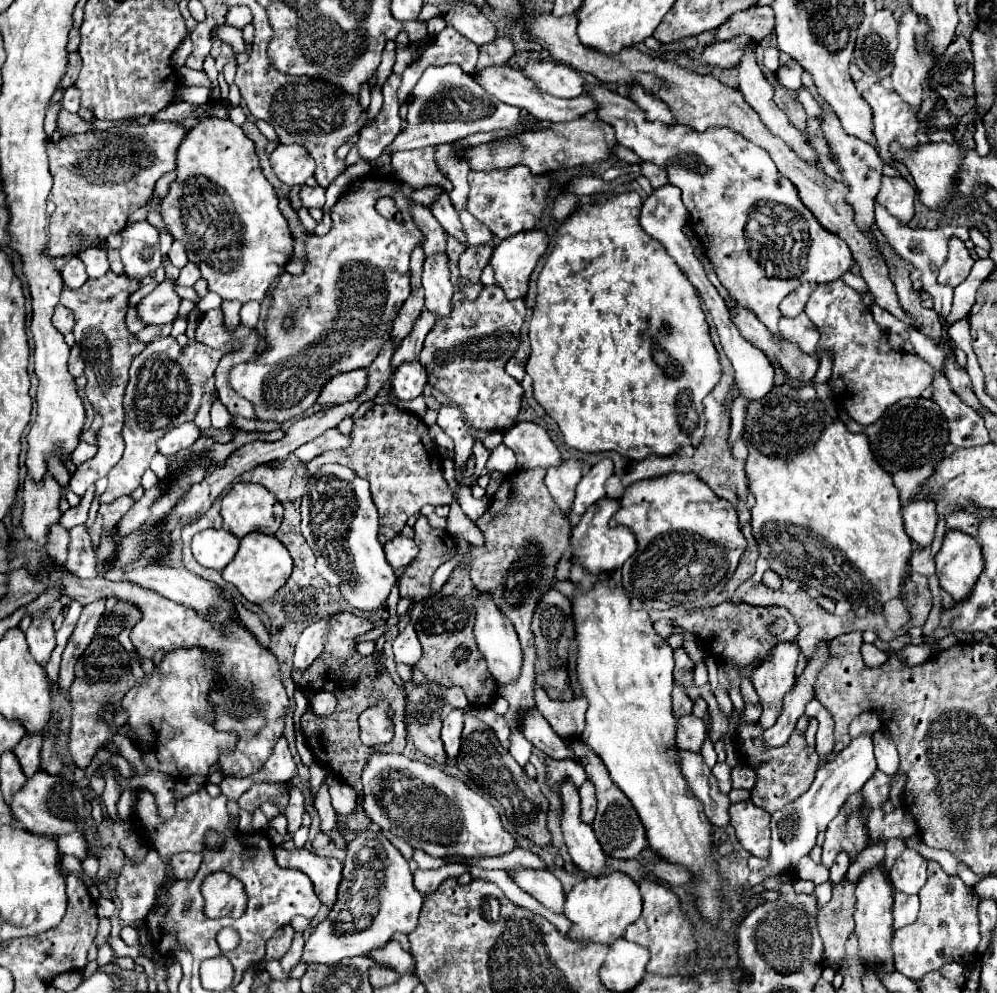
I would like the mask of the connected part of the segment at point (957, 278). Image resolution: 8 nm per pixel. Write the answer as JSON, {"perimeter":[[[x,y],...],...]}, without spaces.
{"perimeter":[[[961,239],[949,241],[949,255],[947,255],[947,259],[939,271],[939,283],[955,289],[957,285],[961,285],[967,279],[973,263],[975,261],[969,255],[969,251]]]}

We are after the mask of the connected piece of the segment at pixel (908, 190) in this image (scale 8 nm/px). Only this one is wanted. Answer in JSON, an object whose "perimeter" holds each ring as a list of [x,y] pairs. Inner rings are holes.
{"perimeter":[[[883,177],[877,203],[907,227],[915,215],[915,195],[917,191],[903,177]]]}

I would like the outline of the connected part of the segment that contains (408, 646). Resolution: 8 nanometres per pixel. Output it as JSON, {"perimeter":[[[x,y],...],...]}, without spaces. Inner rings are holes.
{"perimeter":[[[409,621],[407,627],[395,637],[393,641],[393,653],[395,653],[395,661],[397,663],[405,663],[405,665],[415,665],[421,657],[421,643],[417,639],[415,627]]]}

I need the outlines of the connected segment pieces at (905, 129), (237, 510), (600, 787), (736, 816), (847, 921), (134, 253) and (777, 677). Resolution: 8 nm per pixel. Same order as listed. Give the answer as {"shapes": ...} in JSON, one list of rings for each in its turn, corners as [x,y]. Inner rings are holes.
{"shapes":[[[[873,85],[869,91],[863,93],[865,101],[873,109],[873,135],[877,141],[879,157],[885,163],[895,163],[893,153],[889,153],[891,143],[899,143],[903,149],[917,149],[917,129],[919,119],[913,109],[895,93],[887,91],[881,85]]],[[[235,483],[231,487],[231,491],[223,497],[221,501],[221,517],[223,517],[223,525],[235,535],[235,537],[243,537],[251,531],[261,531],[267,535],[275,535],[275,531],[281,525],[283,519],[283,505],[275,499],[273,493],[267,491],[267,487],[257,485],[257,483]]],[[[573,741],[573,749],[577,753],[577,757],[583,757],[583,767],[587,771],[587,777],[593,781],[595,789],[597,789],[597,815],[593,821],[593,831],[605,851],[607,857],[615,857],[615,859],[631,859],[637,857],[645,845],[647,845],[647,835],[645,835],[645,827],[635,811],[635,807],[631,805],[631,801],[625,797],[625,793],[609,779],[607,767],[603,765],[603,761],[581,741]]],[[[751,801],[733,803],[729,807],[729,813],[731,813],[731,825],[737,831],[741,845],[755,857],[767,857],[771,841],[769,813],[753,805]]],[[[843,881],[841,885],[833,885],[833,897],[831,901],[819,911],[817,917],[817,927],[819,935],[825,945],[825,965],[837,969],[839,961],[845,957],[845,941],[853,933],[853,911],[855,911],[855,883]]],[[[135,221],[127,225],[121,231],[123,243],[121,245],[121,261],[123,261],[123,249],[125,249],[125,275],[143,279],[151,271],[155,271],[161,265],[161,253],[159,253],[159,231],[149,225],[149,221]]],[[[781,643],[751,675],[753,687],[763,703],[759,723],[764,730],[769,729],[781,715],[783,697],[785,693],[789,693],[789,689],[793,689],[797,681],[799,657],[801,649],[795,643]]]]}

